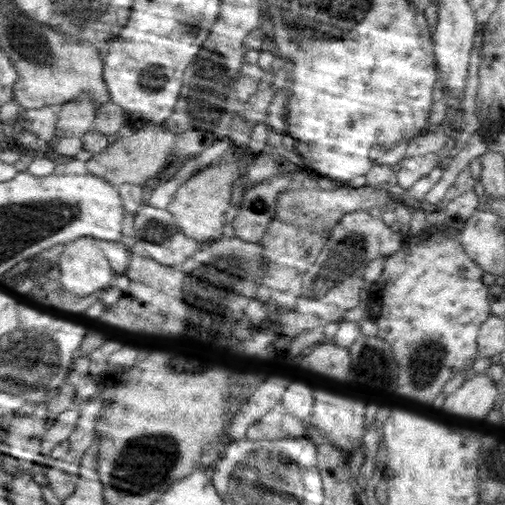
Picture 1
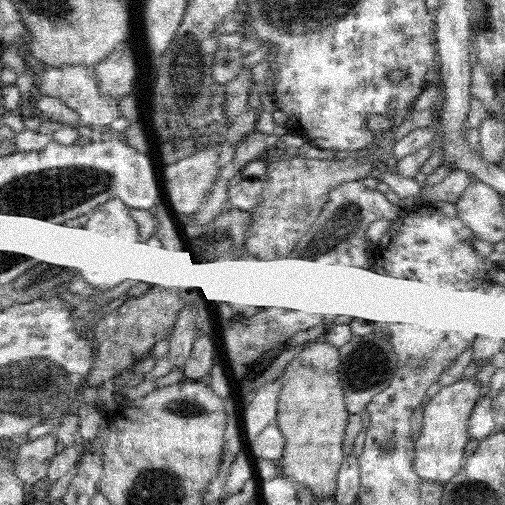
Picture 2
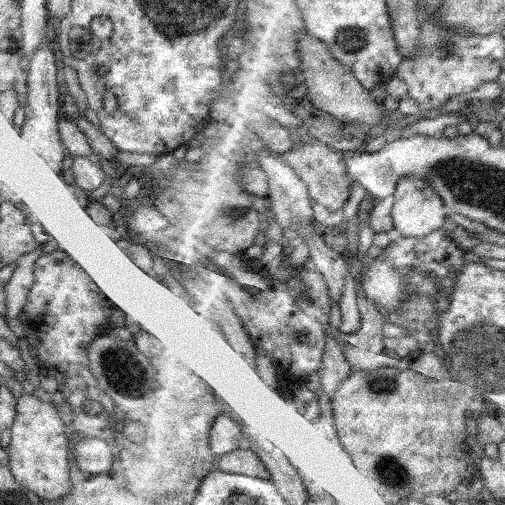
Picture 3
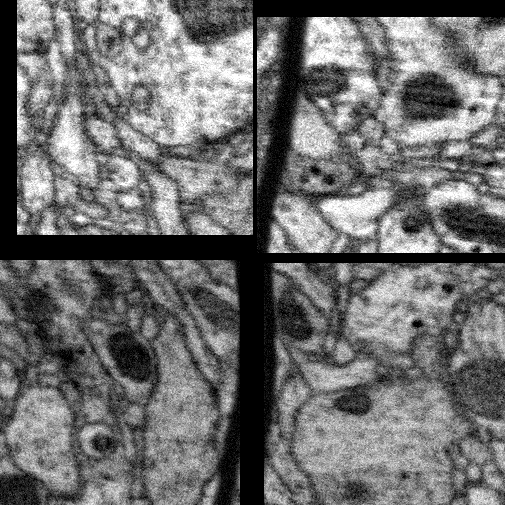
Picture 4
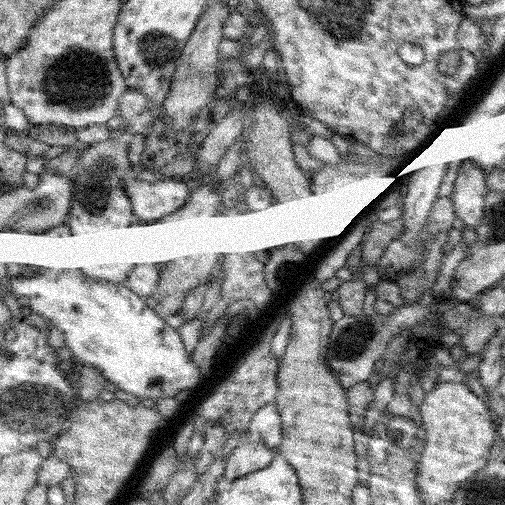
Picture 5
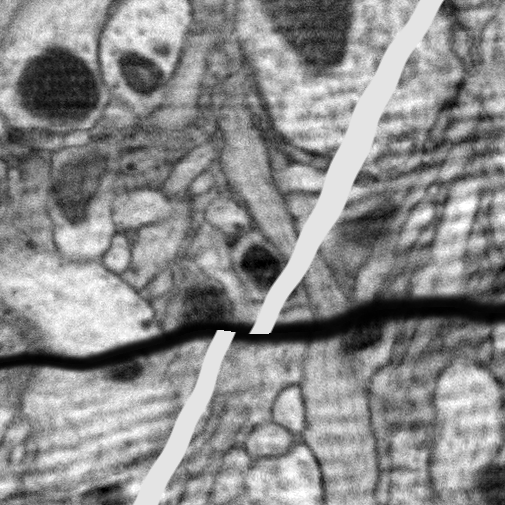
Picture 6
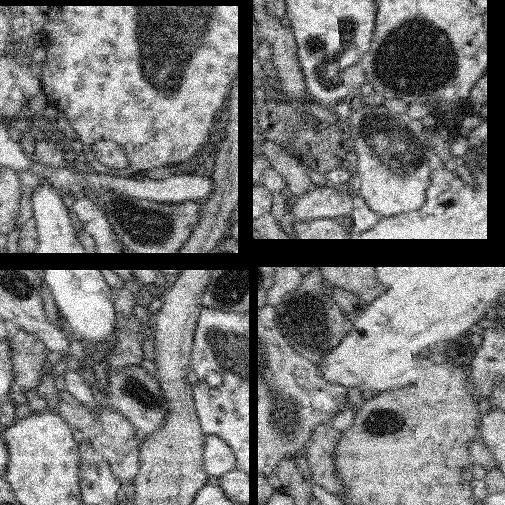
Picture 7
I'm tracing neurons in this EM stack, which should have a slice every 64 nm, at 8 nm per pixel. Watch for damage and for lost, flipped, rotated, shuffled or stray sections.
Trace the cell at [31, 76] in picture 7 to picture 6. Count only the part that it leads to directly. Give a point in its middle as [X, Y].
[492, 86]

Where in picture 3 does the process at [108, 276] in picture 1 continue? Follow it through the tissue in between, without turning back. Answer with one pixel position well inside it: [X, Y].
[417, 210]

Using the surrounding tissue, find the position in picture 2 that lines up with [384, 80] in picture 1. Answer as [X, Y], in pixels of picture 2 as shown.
[380, 56]

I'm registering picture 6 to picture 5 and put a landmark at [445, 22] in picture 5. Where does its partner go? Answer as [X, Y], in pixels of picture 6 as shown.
[436, 29]

